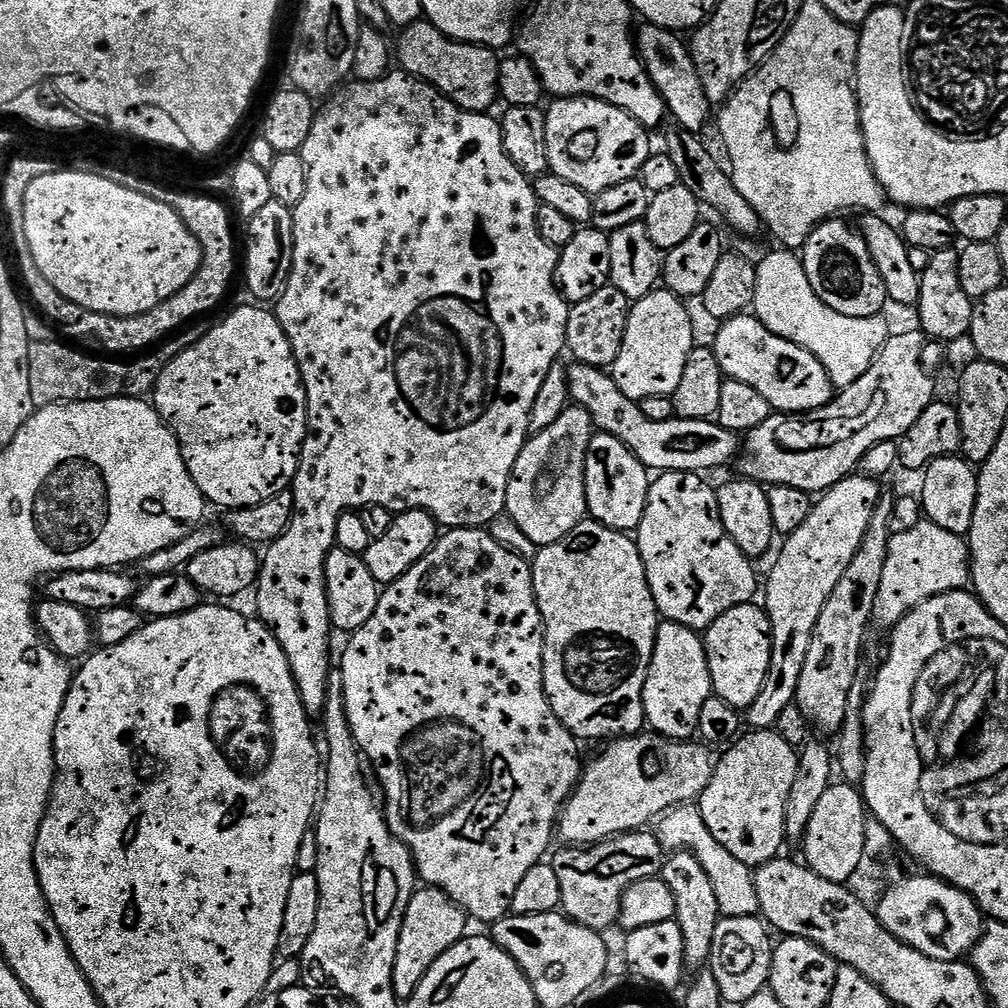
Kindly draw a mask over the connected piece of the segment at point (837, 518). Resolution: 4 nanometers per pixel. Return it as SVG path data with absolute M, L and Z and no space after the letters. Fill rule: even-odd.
M853 474L834 487L828 489L813 503L810 518L794 530L783 541L780 553L768 572L768 581L762 584L762 607L768 614L772 627L772 657L770 670L766 674L766 682L762 686L762 694L746 710L746 720L753 729L772 730L784 716L784 711L793 707L798 690L798 678L802 678L802 666L806 666L806 654L810 651L810 638L814 638L814 626L818 626L818 614L822 614L822 606L826 606L826 598L834 594L834 586L846 574L846 566L854 562L858 550L862 546L862 538L866 538L866 530L870 526L870 518L874 518L876 507L882 495L881 481L863 474Z

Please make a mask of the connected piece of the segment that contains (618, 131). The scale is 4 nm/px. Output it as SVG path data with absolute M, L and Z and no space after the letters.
M562 96L551 101L552 105L547 105L544 117L546 118L546 154L548 155L548 171L553 172L558 178L566 178L566 182L571 182L574 186L578 186L578 190L586 190L593 194L606 190L610 186L618 186L618 182L626 182L627 180L637 179L642 170L642 166L646 162L646 158L652 155L654 145L648 141L649 129L644 127L635 120L631 114L625 112L623 108L614 106L608 101L597 100L592 96Z

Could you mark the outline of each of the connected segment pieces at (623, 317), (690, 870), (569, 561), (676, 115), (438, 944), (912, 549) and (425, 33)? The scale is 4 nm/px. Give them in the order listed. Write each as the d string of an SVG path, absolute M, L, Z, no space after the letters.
M606 287L590 294L590 298L571 305L568 309L566 322L566 338L564 343L567 351L572 351L572 360L578 364L595 368L611 369L612 363L622 350L622 338L626 338L626 322L630 311L630 302L622 290Z
M683 850L673 851L665 859L659 877L670 886L670 890L674 890L675 921L682 930L684 963L689 969L703 969L711 961L714 930L718 930L718 922L722 919L718 897L714 895L714 882L710 882L710 874L702 870L702 862L698 862L695 854Z
M586 518L581 524L574 526L574 530L570 530L570 534L566 534L566 538L562 538L553 544L543 545L530 563L532 565L534 594L538 602L538 610L544 619L544 689L554 714L572 731L573 736L581 741L604 739L604 741L607 741L609 738L637 735L646 724L644 719L644 687L646 686L646 674L650 670L650 662L656 645L656 629L660 627L662 617L656 611L656 603L648 585L646 570L635 539L631 535L616 532L613 528L607 528L597 520Z
M645 23L634 36L635 48L640 61L649 74L653 86L663 98L665 109L669 115L684 129L694 133L701 133L705 126L712 105L706 98L705 88L694 66L691 49L677 33L656 24Z
M417 887L402 918L402 930L398 934L398 954L394 958L394 994L401 1002L408 1001L414 990L418 990L430 966L434 966L434 962L438 962L438 958L442 958L446 950L464 939L469 931L468 924L470 925L468 913L459 908L440 888Z
M927 518L902 533L892 534L886 550L886 567L882 582L878 582L878 598L872 611L873 621L885 630L896 625L907 612L913 612L922 602L943 592L963 589L970 580L970 553L963 536L932 524Z
M424 18L403 29L399 35L400 41L394 44L394 56L399 67L408 75L433 84L462 110L487 113L491 109L488 107L497 103L500 60L493 49L484 48L481 44L461 44L458 40L451 40Z

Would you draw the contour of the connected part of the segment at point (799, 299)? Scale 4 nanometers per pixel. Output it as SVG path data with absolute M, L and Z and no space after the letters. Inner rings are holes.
M741 239L738 251L746 259L756 264L758 286L754 290L752 308L757 320L766 326L778 338L786 338L814 354L818 362L832 379L833 389L839 390L858 382L866 370L874 362L881 346L888 341L890 329L883 315L870 318L850 318L846 314L838 314L838 310L830 310L818 294L814 294L814 286L810 286L810 278L806 278L806 270L801 257L768 256L764 261L764 248L755 239Z

